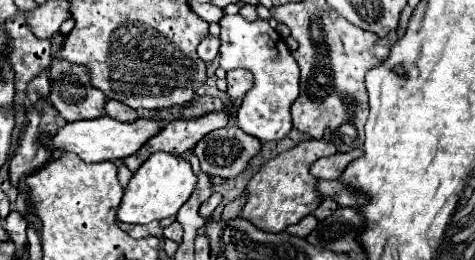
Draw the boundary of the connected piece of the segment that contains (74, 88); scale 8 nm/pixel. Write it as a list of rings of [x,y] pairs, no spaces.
[[[54,35],[50,41],[52,41],[52,63],[50,63],[50,69],[48,69],[48,79],[50,79],[50,95],[48,95],[48,99],[50,99],[50,103],[58,109],[58,113],[66,121],[102,117],[104,115],[106,97],[104,97],[104,93],[100,89],[96,89],[90,83],[88,69],[84,65],[76,65],[76,63],[70,63],[70,61],[58,57],[60,47],[64,45],[64,37]]]

